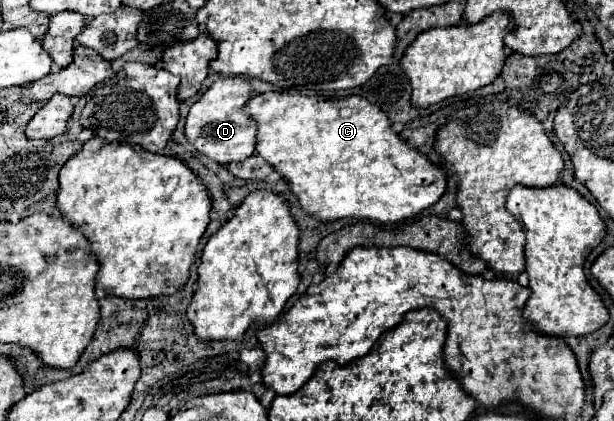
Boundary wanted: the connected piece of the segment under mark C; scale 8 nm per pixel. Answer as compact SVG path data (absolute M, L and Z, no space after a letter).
M270 91L252 96L246 102L244 112L252 116L258 126L254 154L264 158L278 174L284 176L290 192L298 198L300 208L320 222L332 222L338 218L362 218L380 224L402 222L432 206L446 188L444 172L414 148L408 148L392 132L388 116L362 96L324 98Z

